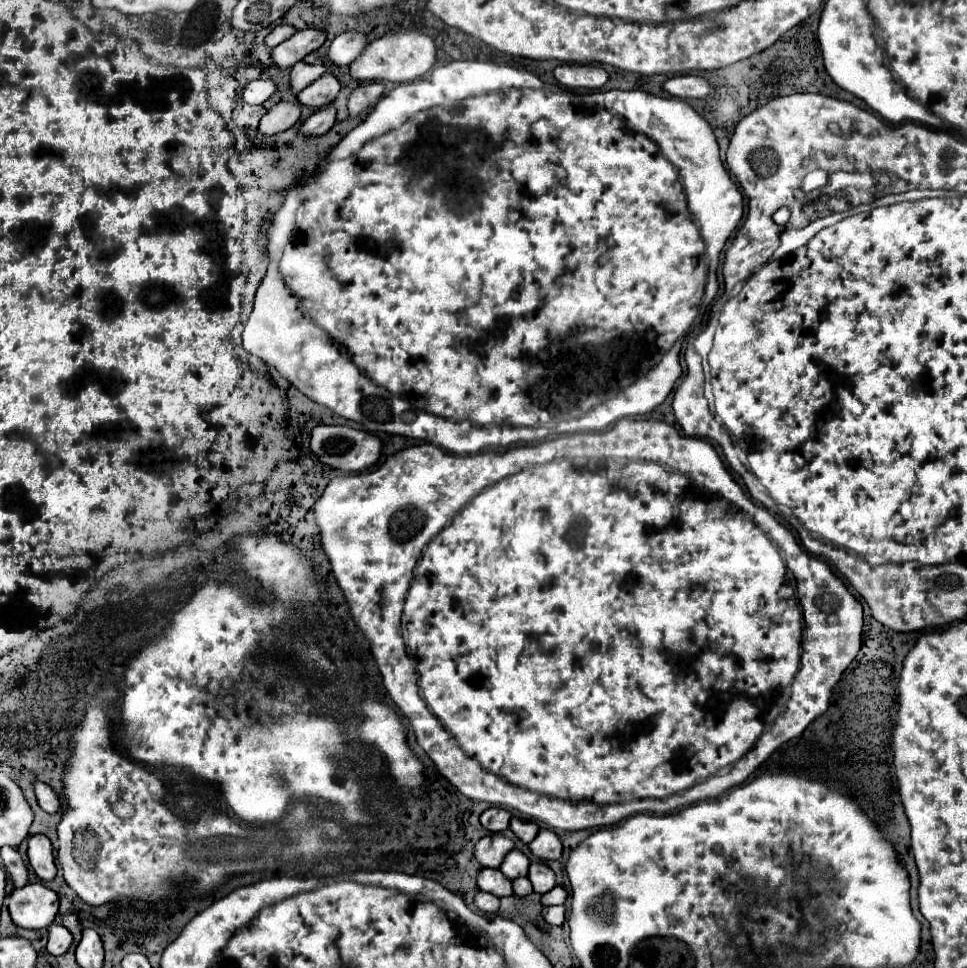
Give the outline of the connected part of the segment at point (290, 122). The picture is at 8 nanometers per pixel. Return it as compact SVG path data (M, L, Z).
M280 101L262 117L262 121L258 125L258 133L264 137L278 135L278 133L294 127L298 123L298 117L300 117L300 107L296 103Z

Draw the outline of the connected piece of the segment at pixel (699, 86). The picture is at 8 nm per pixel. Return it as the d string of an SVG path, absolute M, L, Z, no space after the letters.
M678 75L664 83L664 89L678 99L702 99L712 93L712 85L698 75Z

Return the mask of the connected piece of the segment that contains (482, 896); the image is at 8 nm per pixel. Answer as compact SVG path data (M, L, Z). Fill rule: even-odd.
M478 891L476 897L474 897L474 905L482 913L496 913L498 907L500 907L500 899L496 895L492 895L492 893Z

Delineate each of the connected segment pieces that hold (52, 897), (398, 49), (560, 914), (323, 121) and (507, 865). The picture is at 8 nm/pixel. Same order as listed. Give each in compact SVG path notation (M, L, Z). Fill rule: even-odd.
M28 883L22 889L12 891L8 911L14 925L24 927L24 929L44 929L54 921L58 913L58 895L52 889L48 889L44 883Z
M396 31L388 33L370 45L366 45L364 53L358 55L350 63L350 75L358 81L392 81L392 83L408 83L424 73L434 65L436 61L436 47L434 41L428 35L416 33L416 31Z
M558 905L558 907L544 907L542 909L542 917L550 923L550 925L562 925L564 923L564 905Z
M334 105L322 107L320 111L314 111L300 127L298 127L298 135L300 137L320 137L324 133L328 133L332 129L336 121L336 109Z
M514 849L514 851L508 853L508 857L504 859L504 863L500 865L500 871L502 871L508 879L526 877L526 875L528 875L528 865L530 865L528 857L526 857L522 851Z

